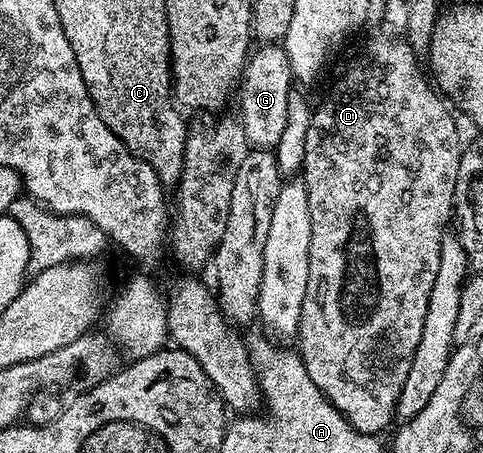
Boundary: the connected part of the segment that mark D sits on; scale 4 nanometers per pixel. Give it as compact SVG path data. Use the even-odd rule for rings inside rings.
M380 34L377 40L370 41L364 53L341 74L332 93L320 105L315 105L310 130L306 130L308 157L304 159L302 169L302 179L310 202L310 270L298 333L300 361L306 366L306 374L314 378L314 386L322 390L322 394L341 412L346 422L367 436L376 436L388 423L393 423L398 394L402 394L402 382L406 382L410 362L414 362L414 350L418 350L418 341L422 339L426 302L430 298L430 290L434 290L434 278L438 275L438 262L442 258L442 238L447 229L444 227L448 223L451 225L454 220L455 180L458 178L462 151L460 132L452 117L453 109L446 103L445 97L438 94L426 72L424 77L423 70L416 65L415 50L404 40Z

